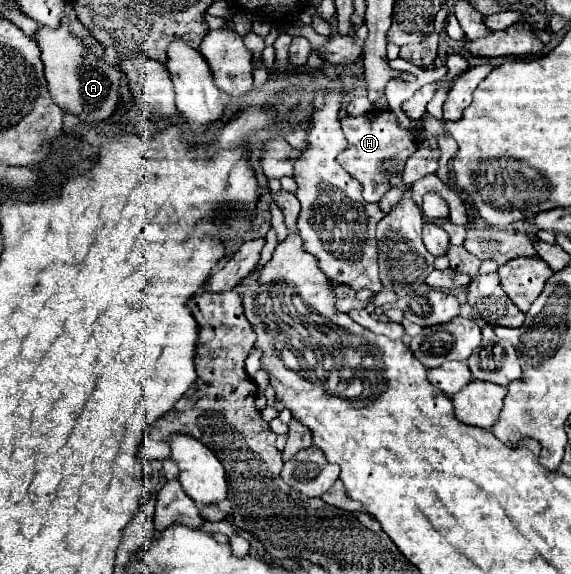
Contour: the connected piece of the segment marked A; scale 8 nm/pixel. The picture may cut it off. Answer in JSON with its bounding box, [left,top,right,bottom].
[38,19,120,123]

